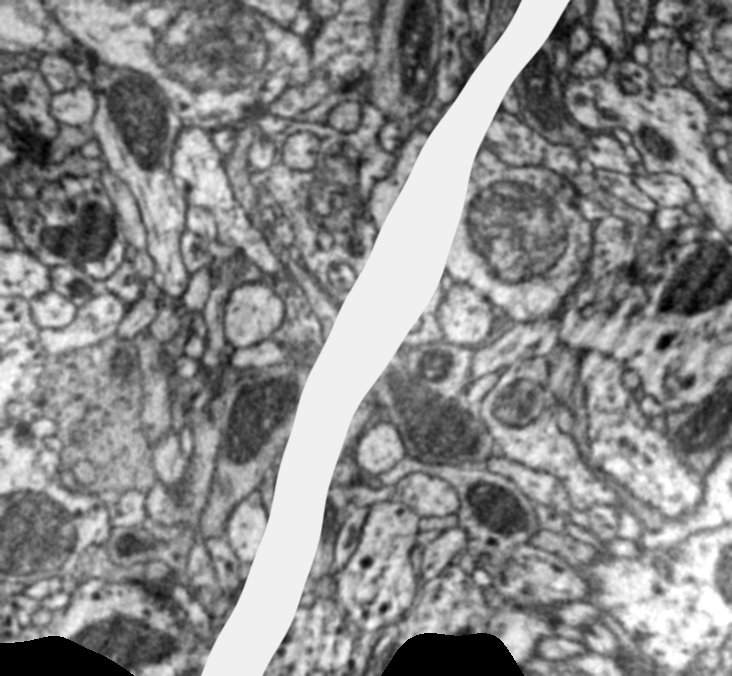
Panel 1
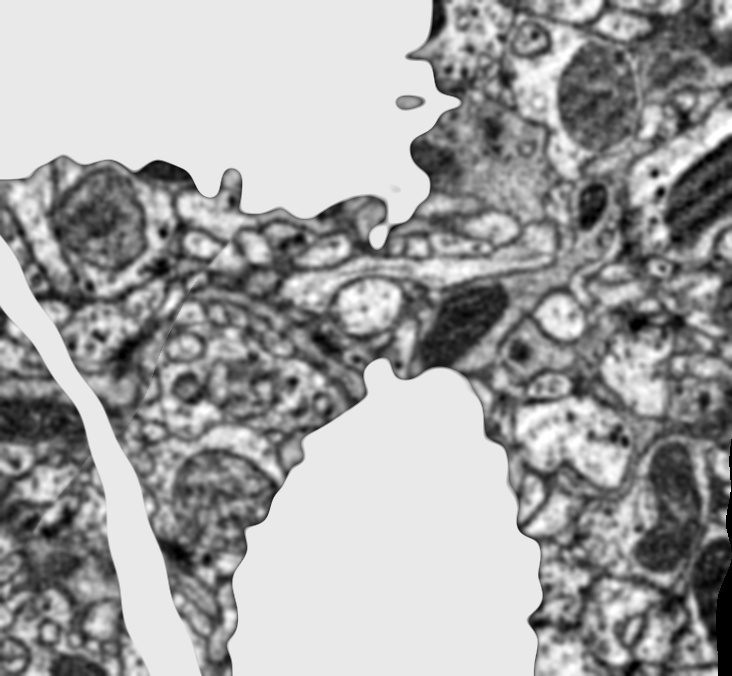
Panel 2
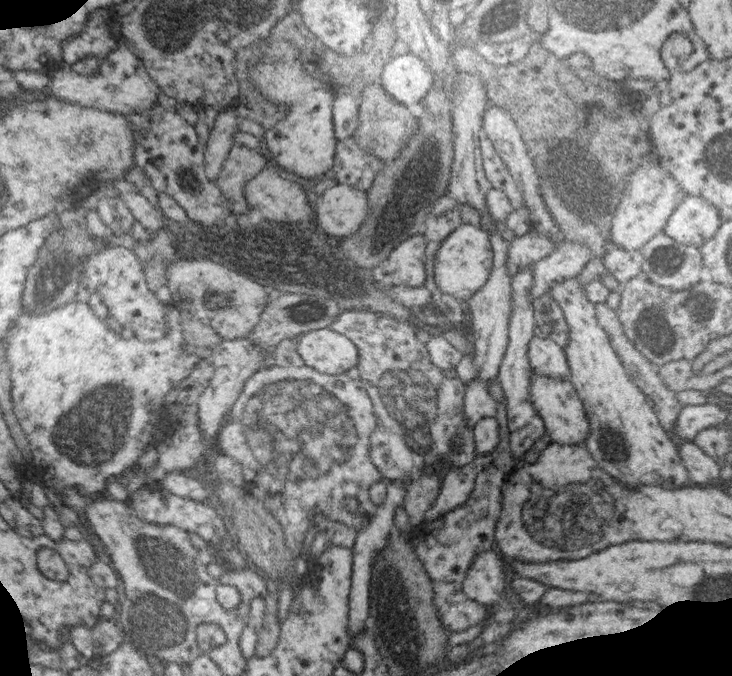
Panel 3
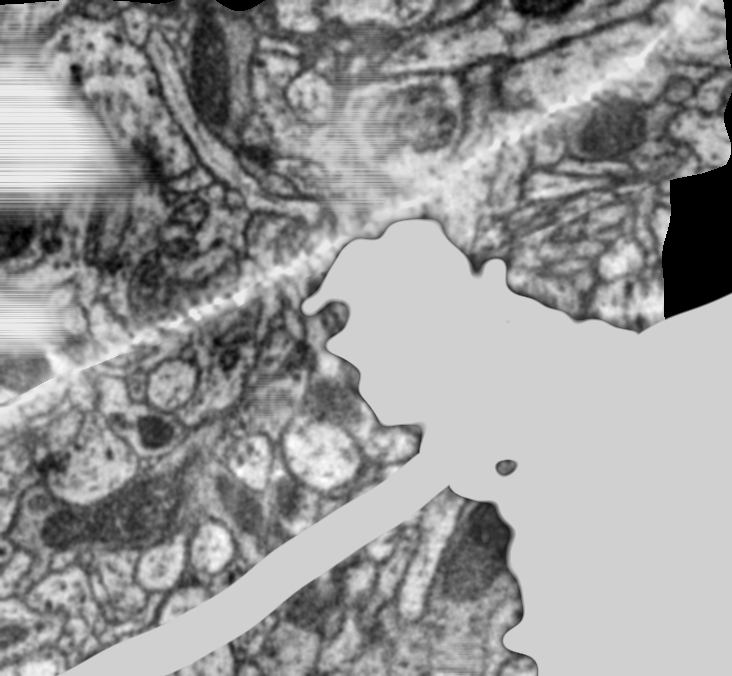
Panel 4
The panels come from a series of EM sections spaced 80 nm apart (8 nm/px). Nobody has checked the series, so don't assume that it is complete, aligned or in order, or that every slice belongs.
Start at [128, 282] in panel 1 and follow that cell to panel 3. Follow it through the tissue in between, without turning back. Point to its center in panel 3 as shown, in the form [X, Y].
[623, 265]

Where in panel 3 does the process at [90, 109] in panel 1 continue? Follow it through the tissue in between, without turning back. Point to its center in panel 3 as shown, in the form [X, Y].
[693, 417]

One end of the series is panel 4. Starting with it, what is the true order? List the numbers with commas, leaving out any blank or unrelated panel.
4, 3, 2, 1

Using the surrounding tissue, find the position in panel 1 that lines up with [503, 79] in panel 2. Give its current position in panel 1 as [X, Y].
[30, 434]

